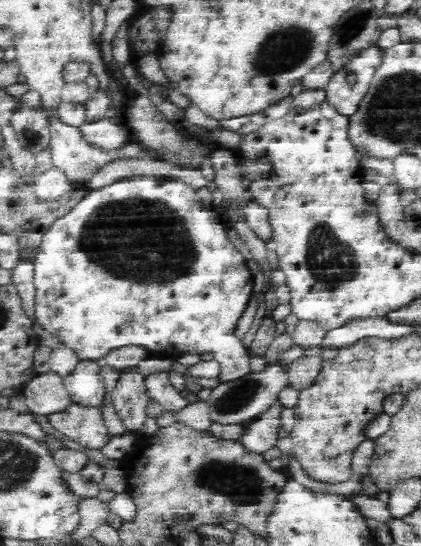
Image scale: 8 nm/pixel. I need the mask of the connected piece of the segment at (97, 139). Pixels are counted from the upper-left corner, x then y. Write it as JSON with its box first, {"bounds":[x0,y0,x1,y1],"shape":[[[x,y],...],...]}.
{"bounds":[81,119,131,152],"shape":[[[101,119],[95,123],[81,125],[83,137],[95,148],[103,152],[116,151],[130,142],[131,132],[123,124],[115,124],[109,120]]]}

